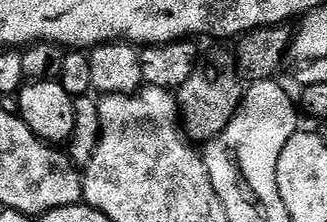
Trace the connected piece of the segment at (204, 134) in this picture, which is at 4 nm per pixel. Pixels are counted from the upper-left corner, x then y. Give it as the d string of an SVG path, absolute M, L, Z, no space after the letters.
M201 64L175 94L176 103L180 106L180 124L184 136L193 143L207 143L222 135L222 131L230 127L234 115L239 111L245 92L245 82L231 64Z

